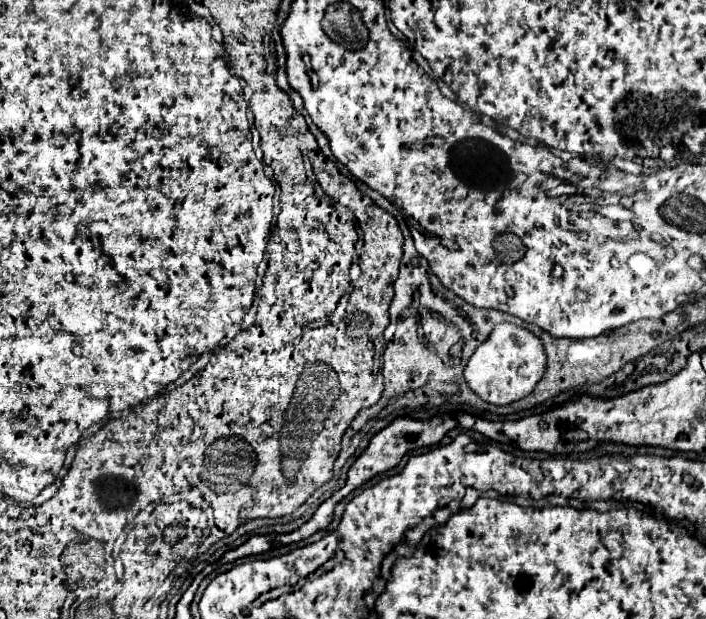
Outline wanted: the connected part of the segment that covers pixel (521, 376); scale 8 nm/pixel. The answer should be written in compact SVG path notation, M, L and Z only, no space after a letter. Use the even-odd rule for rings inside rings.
M499 324L473 352L463 370L463 378L481 400L489 404L511 404L533 392L543 377L546 366L547 356L539 337L521 326Z

